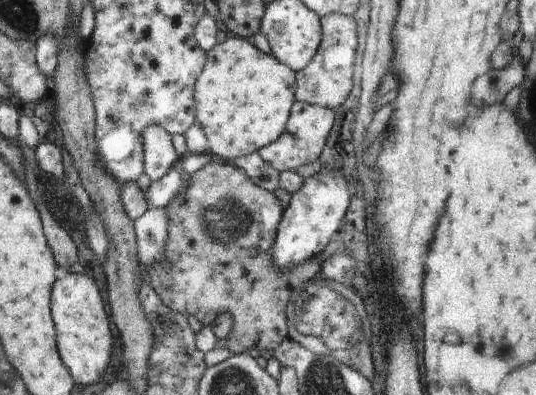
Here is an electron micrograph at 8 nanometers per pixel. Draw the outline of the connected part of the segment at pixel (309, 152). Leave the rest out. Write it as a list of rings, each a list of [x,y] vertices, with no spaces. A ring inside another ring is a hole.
[[[297,101],[297,107],[292,108],[293,119],[288,119],[289,131],[283,131],[275,142],[271,142],[257,151],[259,157],[278,172],[285,170],[296,172],[301,165],[318,161],[319,153],[321,153],[323,145],[327,143],[327,136],[331,133],[336,121],[336,111],[333,108],[300,101]]]

